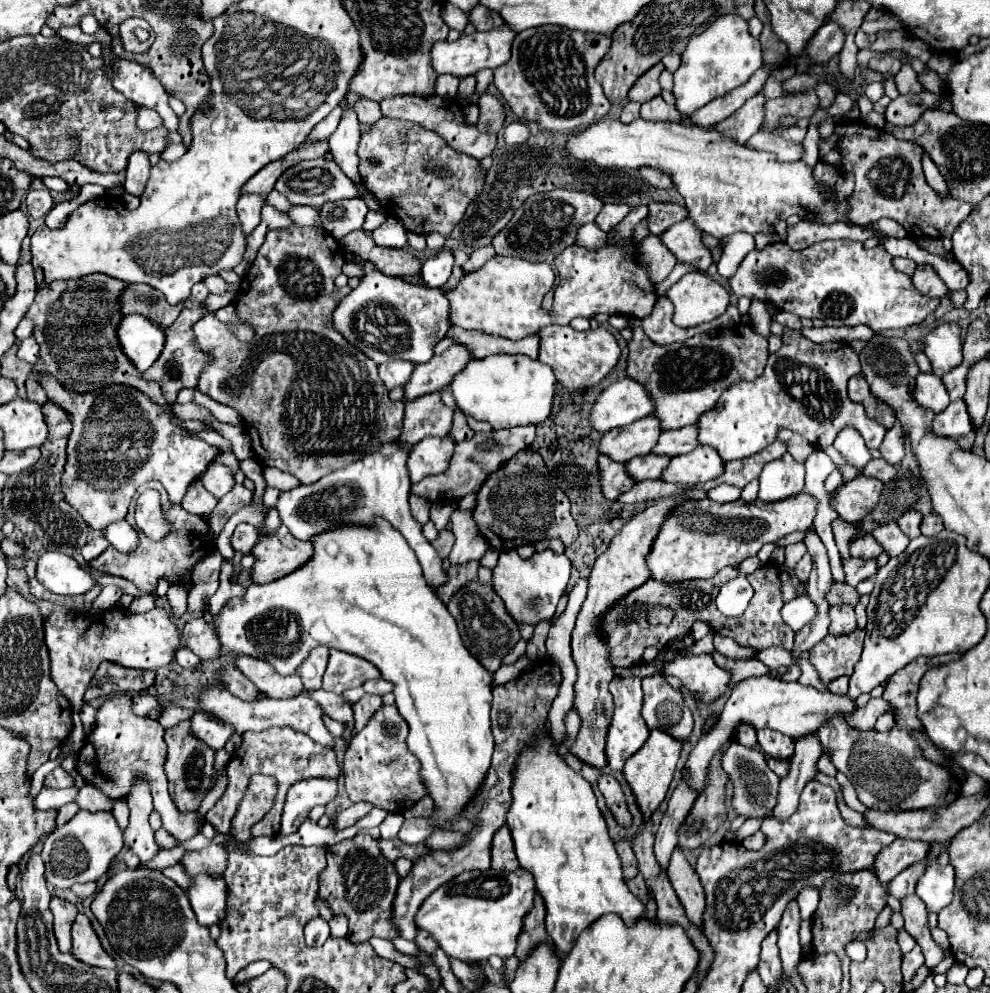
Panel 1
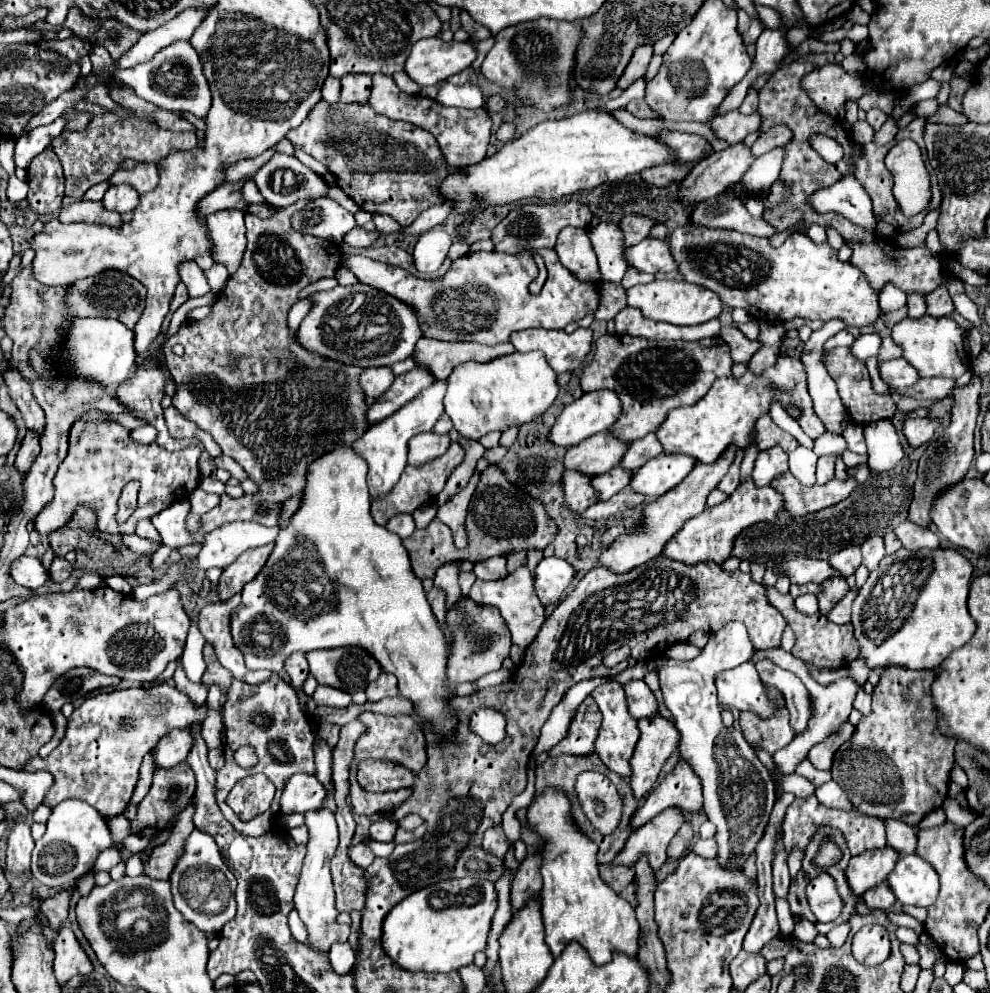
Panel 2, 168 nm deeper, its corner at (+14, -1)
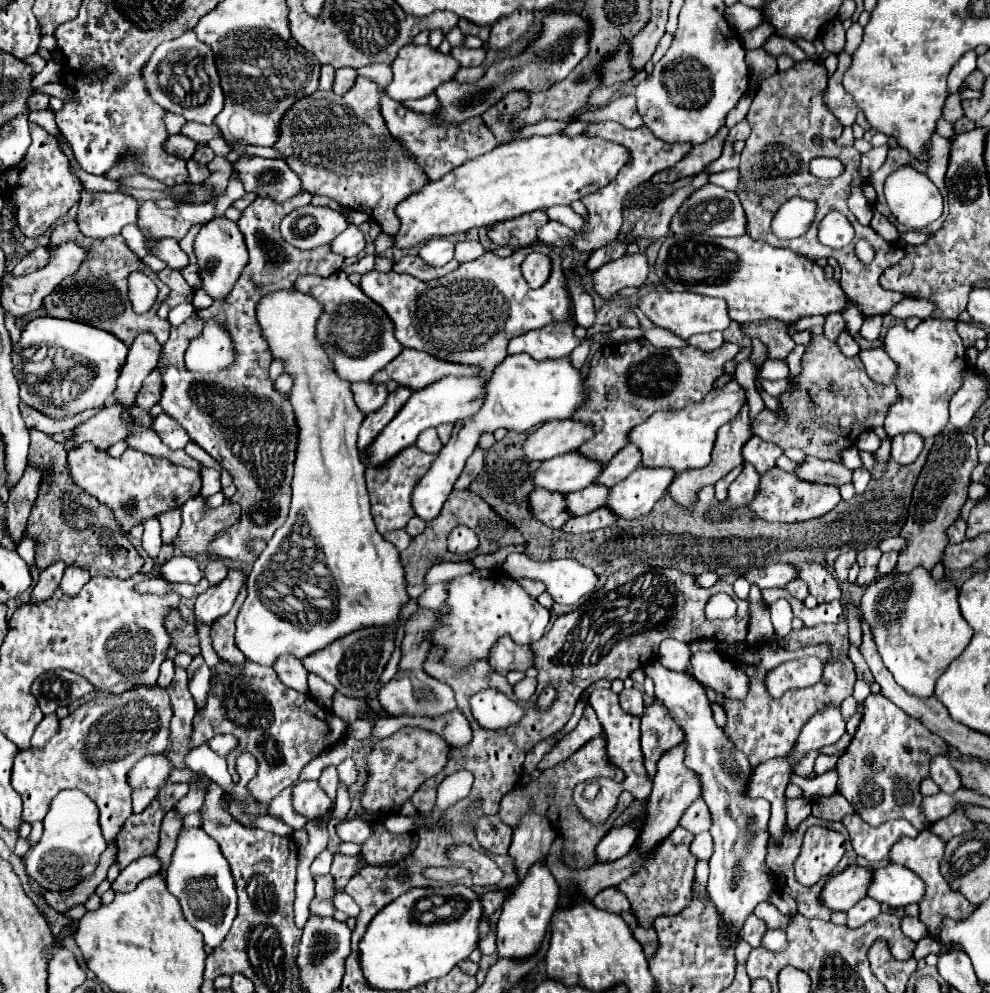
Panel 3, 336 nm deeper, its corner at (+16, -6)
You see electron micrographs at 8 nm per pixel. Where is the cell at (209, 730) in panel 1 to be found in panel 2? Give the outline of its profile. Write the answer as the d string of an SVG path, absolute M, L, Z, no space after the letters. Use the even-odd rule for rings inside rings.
M188 728L172 730L154 746L154 750L152 750L154 764L158 768L172 768L172 766L184 762L190 748L192 748L190 730Z

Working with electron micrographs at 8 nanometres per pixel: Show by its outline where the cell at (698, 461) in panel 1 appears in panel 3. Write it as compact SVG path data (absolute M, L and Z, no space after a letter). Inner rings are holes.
M638 467L622 483L610 489L608 507L626 519L646 515L670 487L676 473L666 467Z

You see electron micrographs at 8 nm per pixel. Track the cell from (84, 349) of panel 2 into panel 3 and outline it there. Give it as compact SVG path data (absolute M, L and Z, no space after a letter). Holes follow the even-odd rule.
M38 317L38 319L34 319L32 323L28 323L24 327L22 339L20 339L18 347L14 347L14 351L12 351L14 375L16 375L16 379L20 383L20 399L26 405L32 407L32 391L28 391L28 387L24 387L24 373L20 371L20 351L24 351L24 347L40 347L40 343L54 345L54 347L60 347L64 351L72 351L72 355L76 355L80 359L88 359L88 363L92 363L92 373L94 373L92 375L92 383L76 399L72 399L72 403L66 403L64 407L52 407L52 403L40 403L40 411L42 413L48 411L50 417L68 417L68 415L80 413L84 409L90 409L90 407L102 407L112 397L112 393L116 391L120 369L126 363L128 347L118 337L114 337L112 333L102 331L98 327L84 325L84 323L78 323L78 321L56 319L56 317Z

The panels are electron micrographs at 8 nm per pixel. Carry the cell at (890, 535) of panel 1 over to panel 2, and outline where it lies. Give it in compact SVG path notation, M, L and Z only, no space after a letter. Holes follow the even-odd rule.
M872 536L862 544L862 564L868 570L874 570L884 558L884 540L880 536Z

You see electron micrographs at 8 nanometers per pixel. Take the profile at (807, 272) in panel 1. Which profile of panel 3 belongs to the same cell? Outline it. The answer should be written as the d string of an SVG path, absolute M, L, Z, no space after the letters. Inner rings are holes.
M668 235L660 247L656 261L656 275L666 285L668 291L692 291L700 295L720 297L728 303L730 319L738 323L778 319L786 325L812 315L828 315L832 311L842 313L848 307L848 297L840 283L832 277L826 279L824 269L810 261L808 257L794 253L790 249L778 249L764 241L756 241L750 235L742 237L708 237L708 235Z

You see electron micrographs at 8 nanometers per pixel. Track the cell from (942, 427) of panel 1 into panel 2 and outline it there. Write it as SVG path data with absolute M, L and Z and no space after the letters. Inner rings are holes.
M928 416L928 418L908 418L904 422L904 428L902 428L902 434L908 442L908 446L912 448L918 448L922 446L924 442L928 442L934 434L934 430L940 426L940 422L934 418L934 416Z

